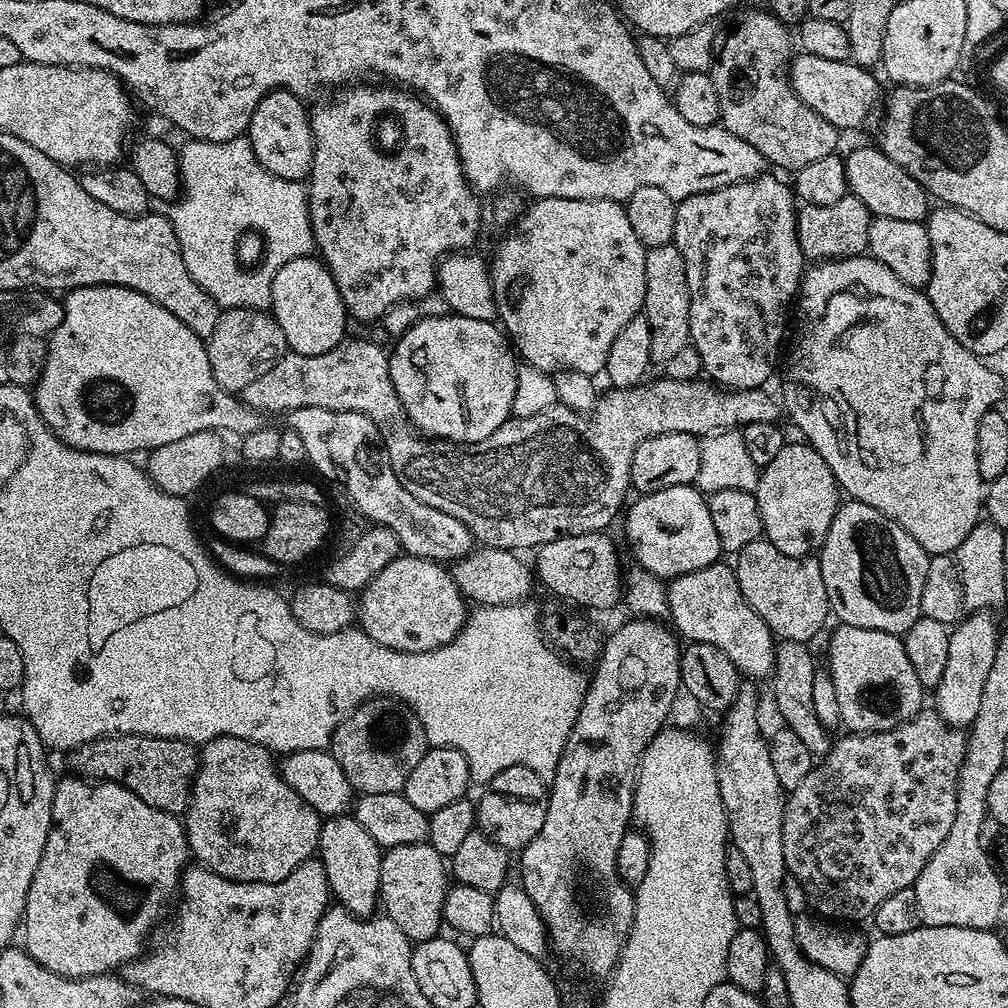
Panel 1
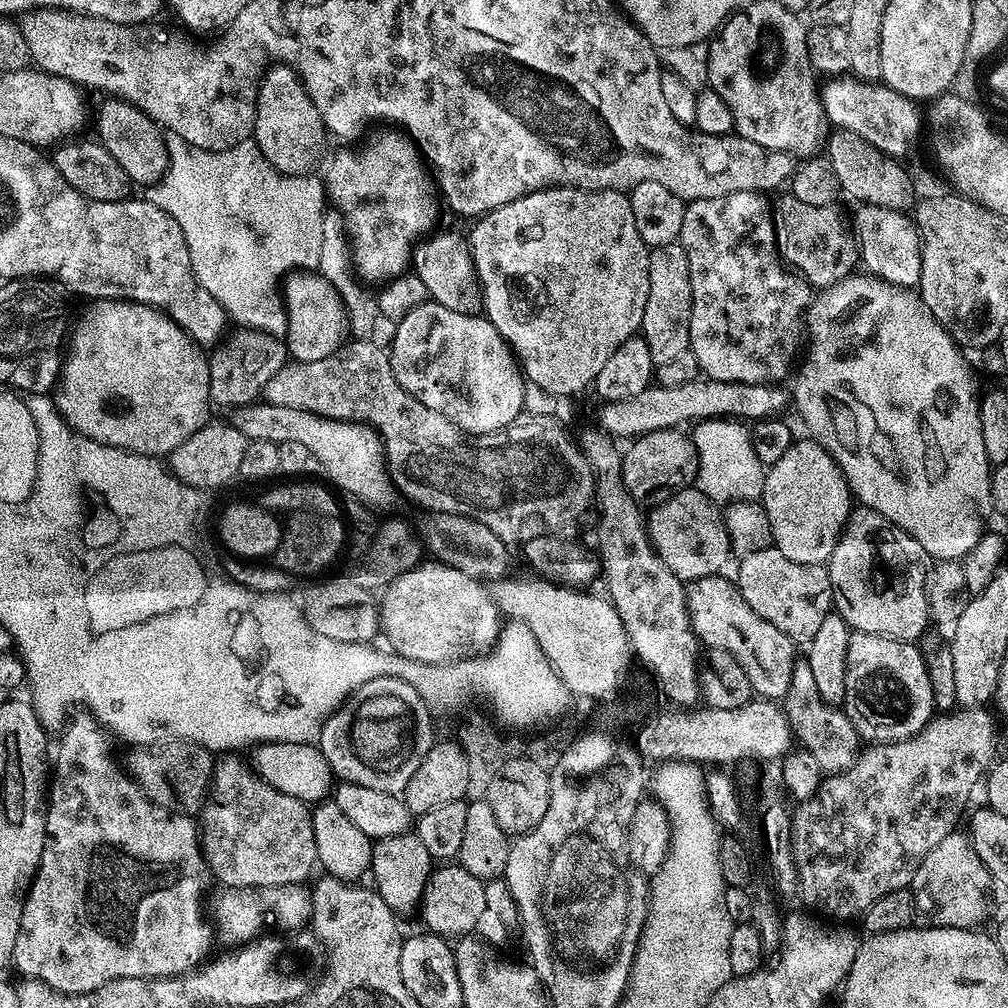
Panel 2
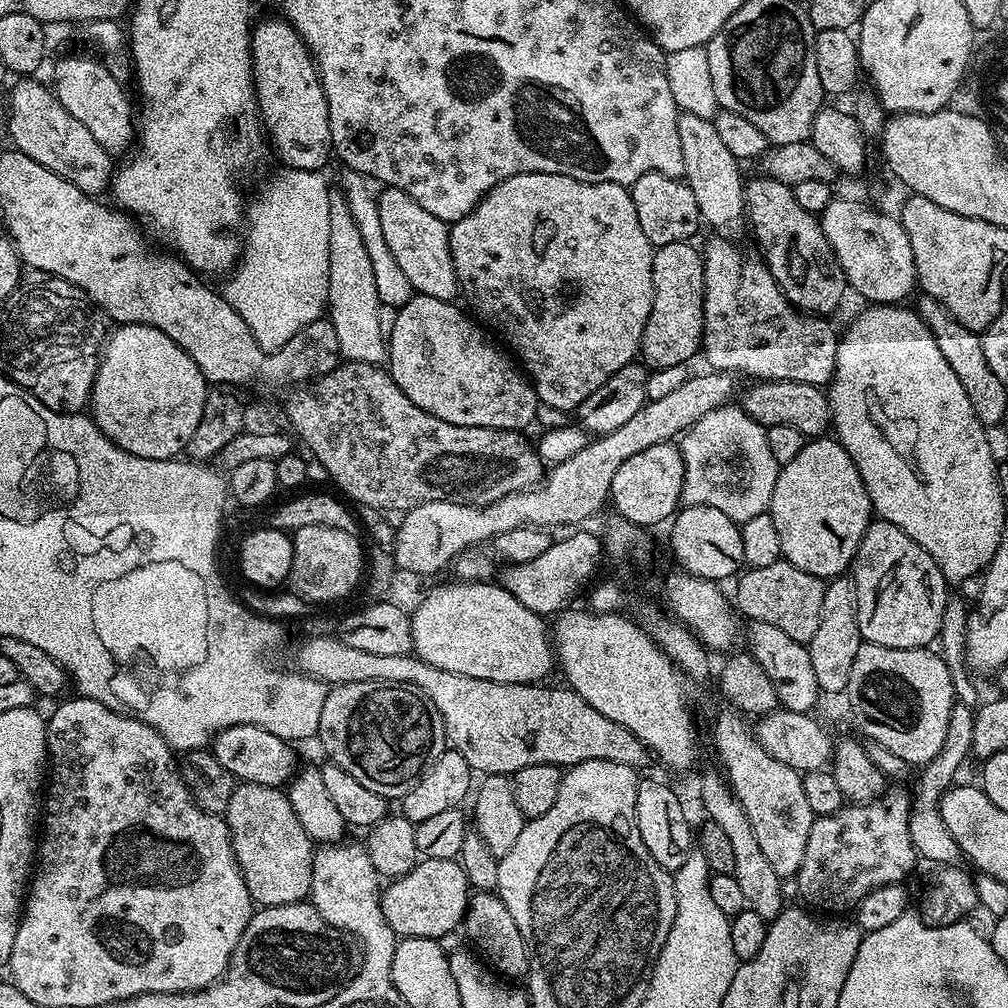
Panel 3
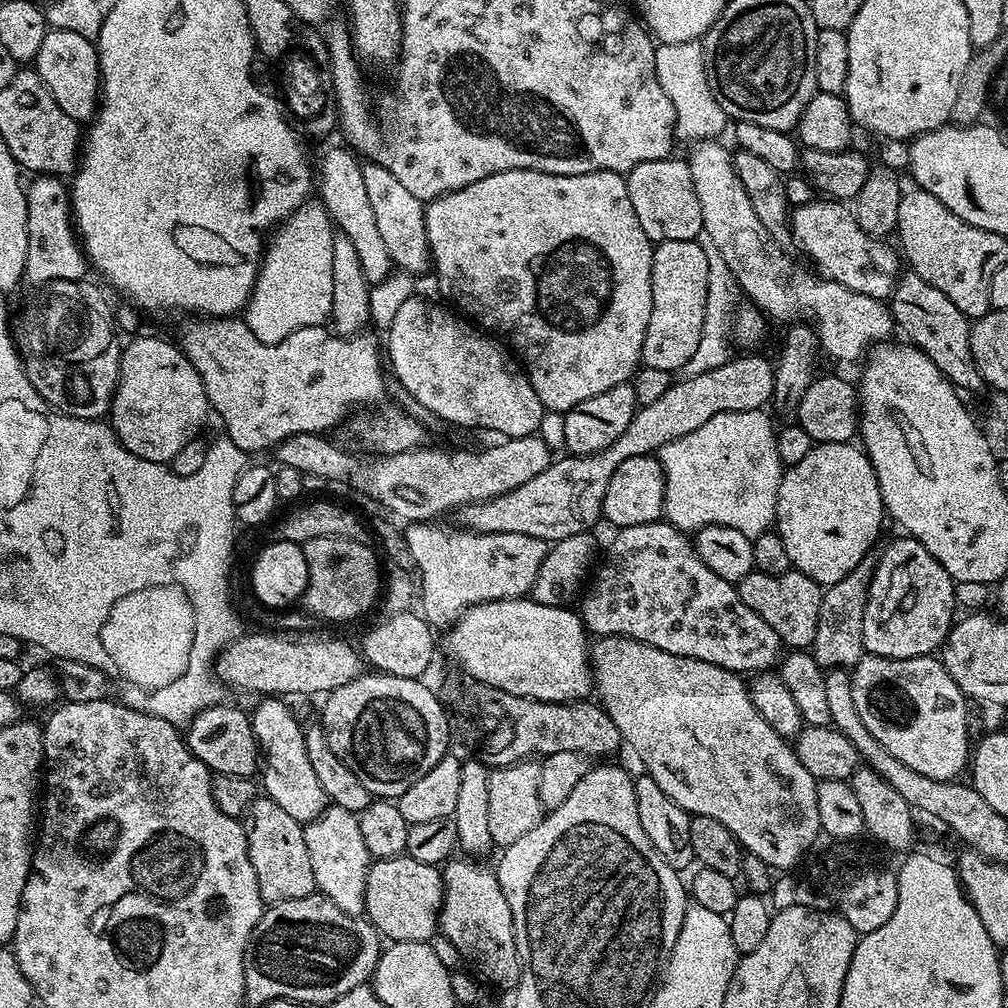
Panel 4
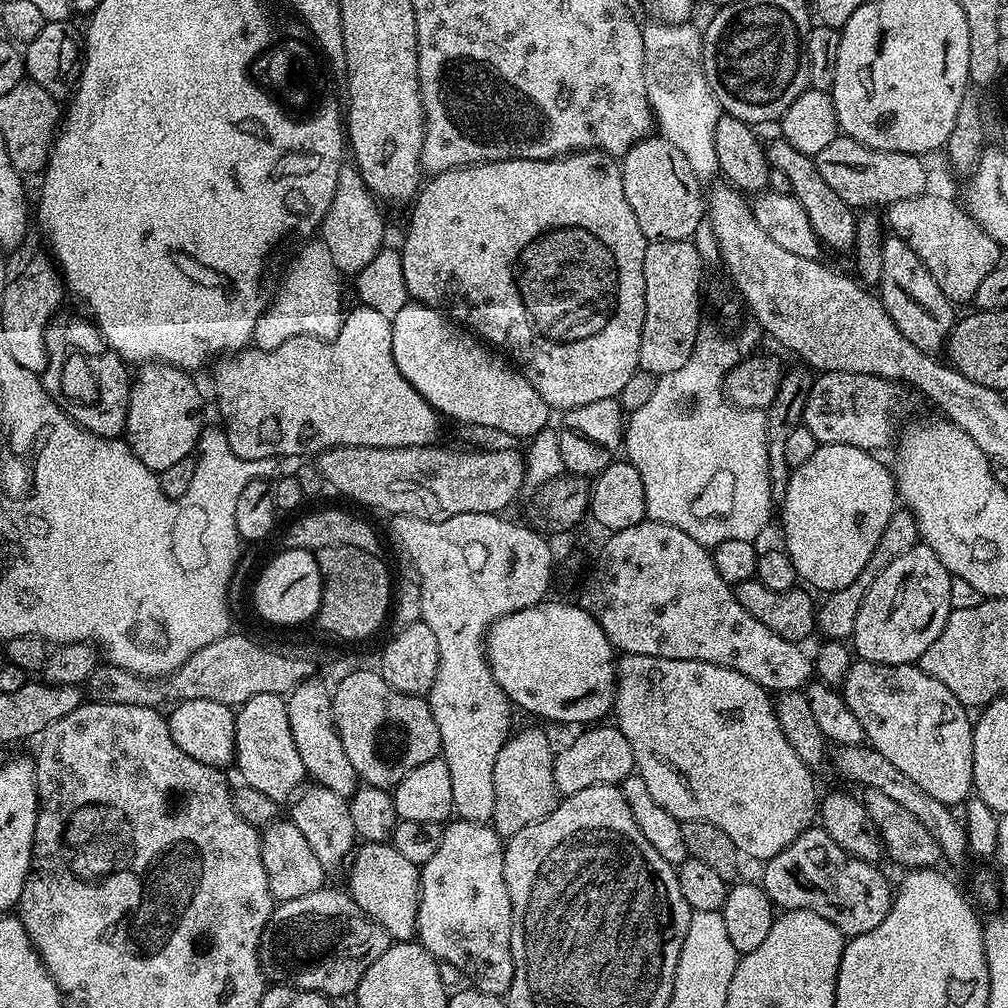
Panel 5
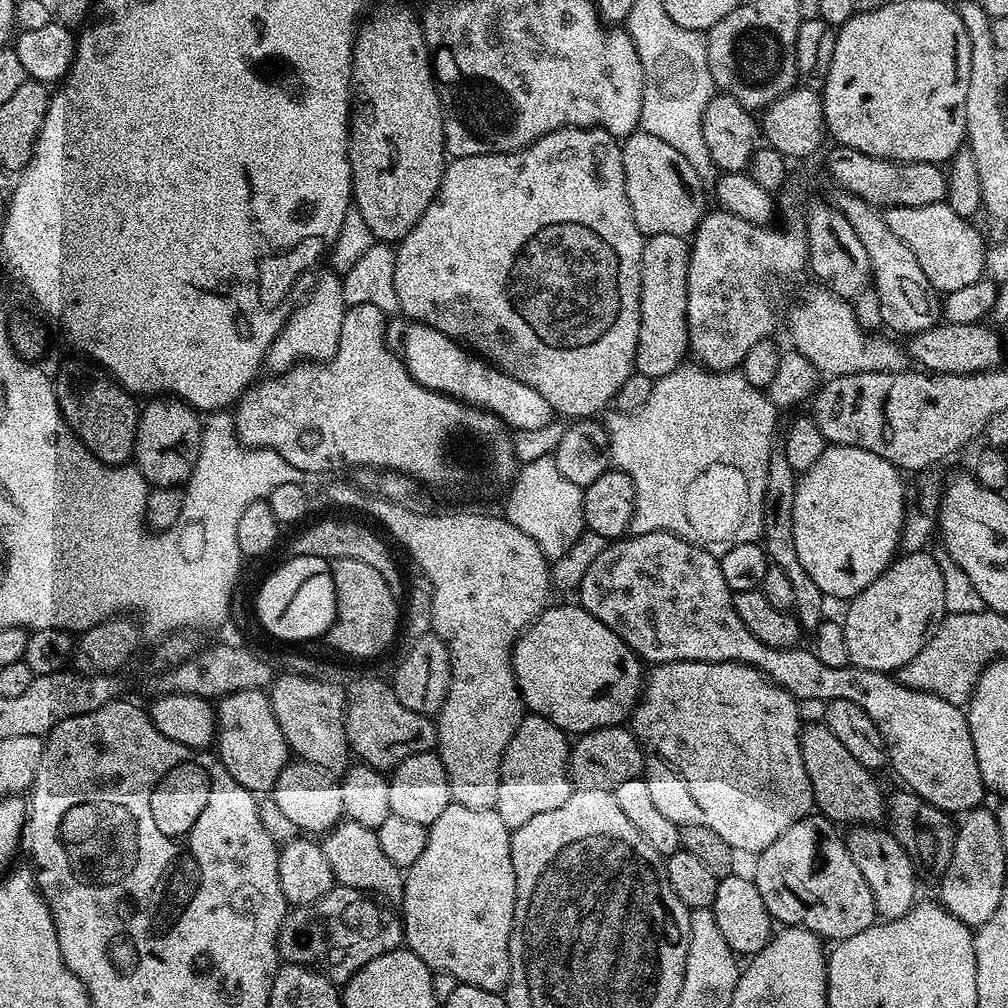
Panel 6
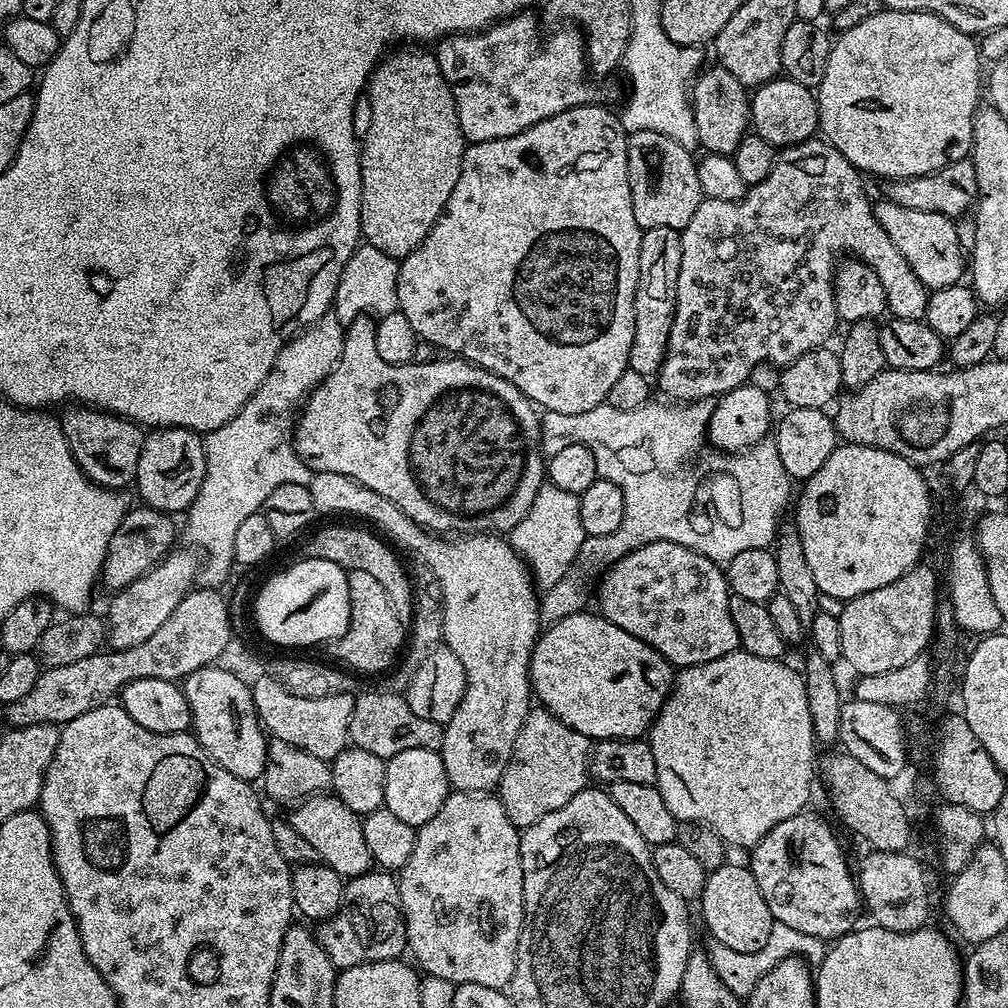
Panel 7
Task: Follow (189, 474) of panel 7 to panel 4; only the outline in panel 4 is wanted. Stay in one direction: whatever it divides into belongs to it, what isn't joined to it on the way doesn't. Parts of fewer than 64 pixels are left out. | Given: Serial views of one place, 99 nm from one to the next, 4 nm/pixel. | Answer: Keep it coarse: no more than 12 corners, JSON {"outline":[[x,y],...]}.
{"outline":[[173,341],[120,356],[110,427],[168,464],[201,435],[202,378]]}

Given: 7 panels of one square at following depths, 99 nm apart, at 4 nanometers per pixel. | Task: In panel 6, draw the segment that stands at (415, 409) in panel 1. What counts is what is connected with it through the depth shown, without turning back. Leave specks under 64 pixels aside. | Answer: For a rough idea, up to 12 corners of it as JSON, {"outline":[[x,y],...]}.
{"outline":[[415,322],[409,374],[512,430],[553,423],[550,402],[461,341]]}

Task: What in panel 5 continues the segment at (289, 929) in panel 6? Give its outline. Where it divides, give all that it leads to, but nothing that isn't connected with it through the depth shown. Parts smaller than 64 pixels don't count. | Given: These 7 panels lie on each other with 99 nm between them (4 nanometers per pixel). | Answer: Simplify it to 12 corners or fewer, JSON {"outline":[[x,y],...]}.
{"outline":[[331,886],[279,901],[269,981],[351,997],[388,932]]}

